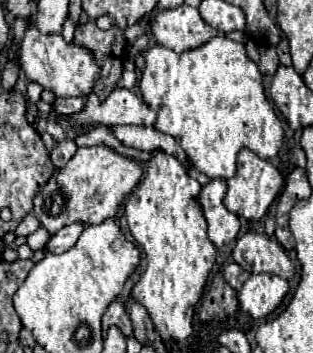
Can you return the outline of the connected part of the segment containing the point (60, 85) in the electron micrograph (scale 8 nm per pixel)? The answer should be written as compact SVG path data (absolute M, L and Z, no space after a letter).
M29 26L21 48L21 68L31 82L39 82L43 88L55 92L55 96L87 96L99 76L99 68L89 50L67 44L63 36L41 34L35 26Z

